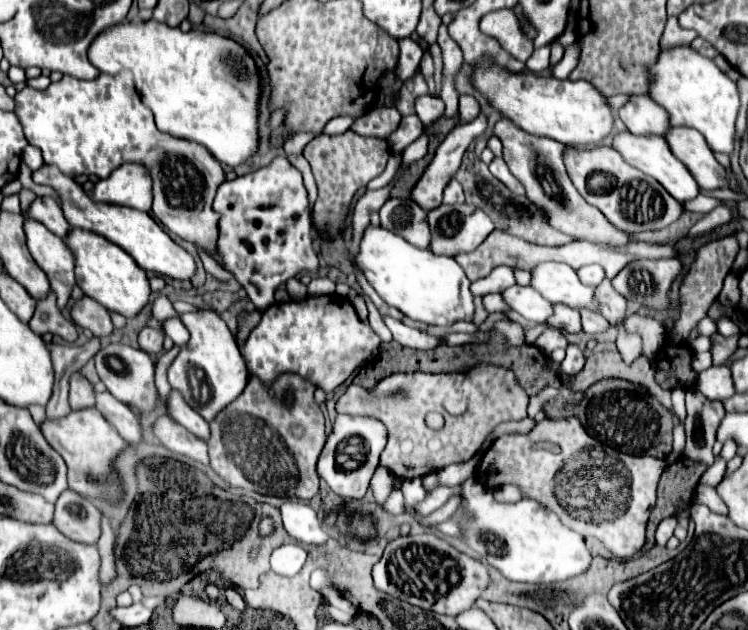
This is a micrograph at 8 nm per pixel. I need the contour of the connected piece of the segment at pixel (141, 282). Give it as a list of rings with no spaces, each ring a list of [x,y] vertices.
[[[72,228],[64,236],[64,242],[74,256],[76,284],[82,288],[86,296],[94,298],[110,312],[118,312],[126,318],[136,316],[148,304],[148,296],[150,296],[148,276],[122,248],[118,248],[104,236],[98,236],[96,232],[86,232],[82,228]]]

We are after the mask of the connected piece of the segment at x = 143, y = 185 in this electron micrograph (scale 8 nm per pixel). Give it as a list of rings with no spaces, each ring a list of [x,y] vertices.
[[[122,164],[108,178],[94,186],[96,202],[110,202],[150,212],[152,208],[152,178],[144,164]]]

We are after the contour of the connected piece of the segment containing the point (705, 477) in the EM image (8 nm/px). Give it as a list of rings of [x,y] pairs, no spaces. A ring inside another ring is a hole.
[[[716,456],[714,464],[702,474],[699,483],[706,484],[706,486],[718,486],[722,482],[724,474],[726,474],[726,460],[722,456]]]

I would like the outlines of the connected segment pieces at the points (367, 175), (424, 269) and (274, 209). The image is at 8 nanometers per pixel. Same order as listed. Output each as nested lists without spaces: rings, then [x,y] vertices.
[[[350,130],[340,136],[320,134],[306,144],[304,158],[310,162],[312,174],[318,184],[318,200],[314,204],[314,220],[316,220],[320,240],[328,238],[330,234],[340,234],[344,212],[348,210],[356,190],[360,186],[366,186],[372,178],[376,178],[386,168],[388,156],[390,156],[390,146],[386,140],[358,136]]]
[[[370,224],[362,234],[358,254],[350,256],[350,262],[364,274],[368,284],[386,304],[398,308],[412,320],[430,322],[442,328],[448,328],[458,320],[472,320],[474,296],[470,292],[470,280],[450,256],[438,256],[430,250],[414,248],[402,236]]]
[[[276,156],[268,166],[254,170],[250,174],[238,176],[234,180],[224,180],[214,198],[214,210],[220,212],[220,238],[218,250],[224,262],[224,268],[236,276],[242,288],[248,292],[250,300],[258,310],[266,310],[274,304],[274,292],[278,284],[284,284],[288,278],[294,278],[300,272],[318,272],[318,256],[312,250],[310,234],[310,212],[308,196],[302,184],[302,174],[290,164],[286,156]]]

